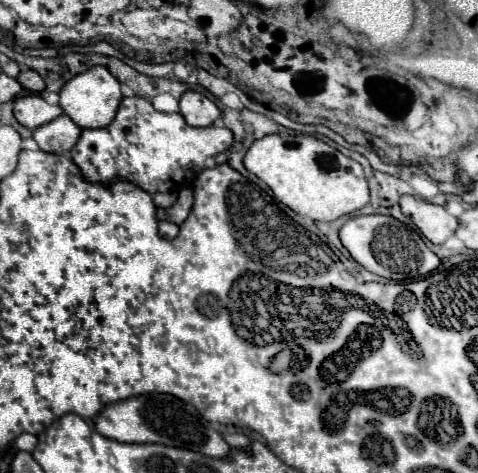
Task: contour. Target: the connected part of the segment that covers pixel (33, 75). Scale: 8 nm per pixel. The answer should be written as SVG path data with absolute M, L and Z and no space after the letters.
M22 70L16 80L30 92L42 92L44 90L44 80L40 78L40 74L36 70Z

